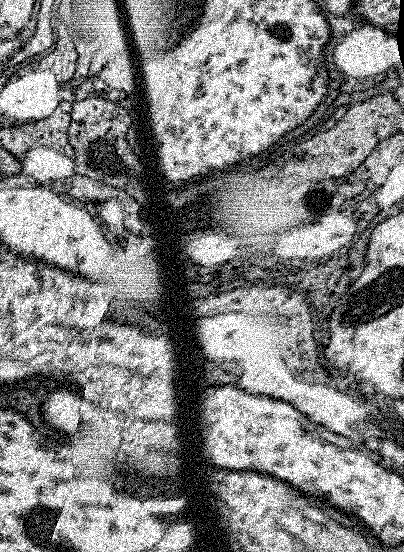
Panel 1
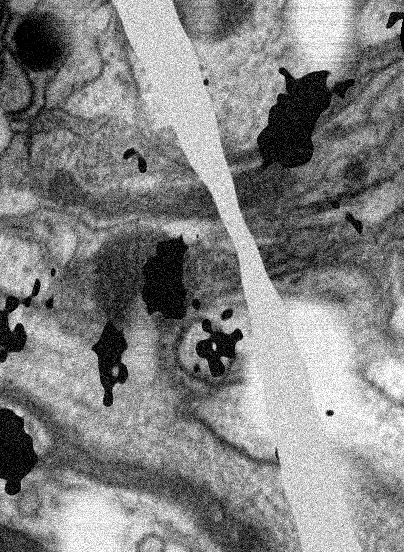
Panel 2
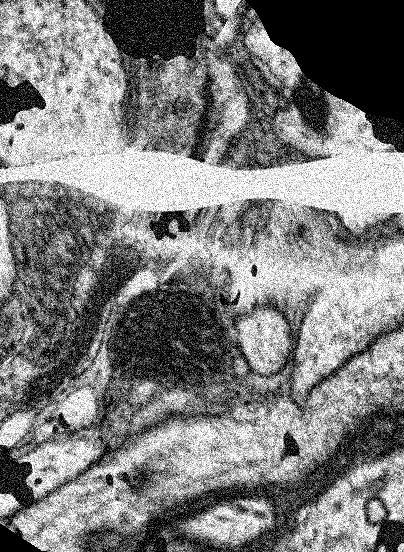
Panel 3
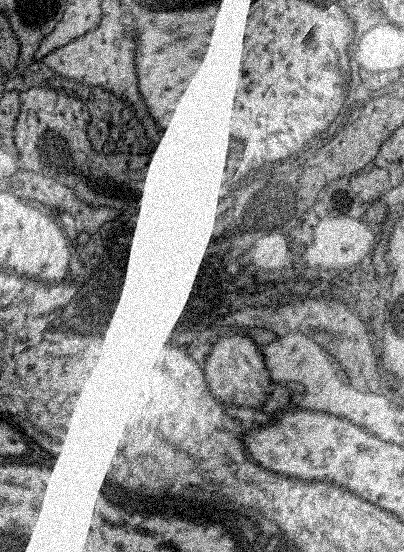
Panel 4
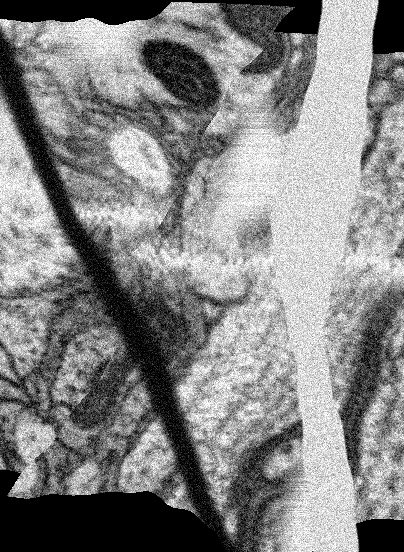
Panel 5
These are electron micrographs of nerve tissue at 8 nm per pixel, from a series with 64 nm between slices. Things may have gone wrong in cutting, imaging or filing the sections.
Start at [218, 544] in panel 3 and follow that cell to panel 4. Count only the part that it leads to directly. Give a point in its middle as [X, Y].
[1, 438]

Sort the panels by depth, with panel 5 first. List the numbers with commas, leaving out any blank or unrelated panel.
5, 4, 1, 2, 3

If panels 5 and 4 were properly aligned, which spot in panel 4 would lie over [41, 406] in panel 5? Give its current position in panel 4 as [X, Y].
[17, 82]

